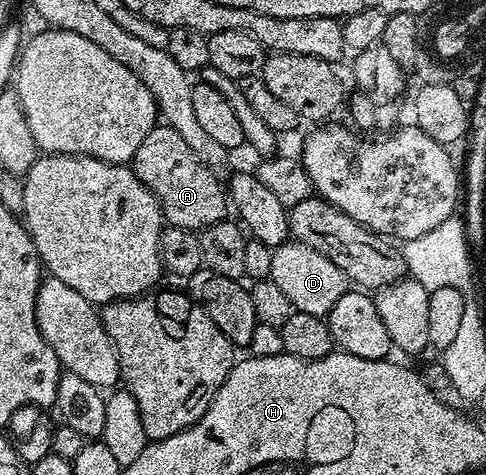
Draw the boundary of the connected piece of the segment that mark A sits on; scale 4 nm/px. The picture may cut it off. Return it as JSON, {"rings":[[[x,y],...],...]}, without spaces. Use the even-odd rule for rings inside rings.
{"rings":[[[166,125],[153,128],[149,137],[141,141],[129,166],[137,178],[155,194],[164,220],[170,226],[199,233],[228,218],[229,196],[220,176],[199,160],[197,153],[185,145],[184,139],[173,128]]]}

